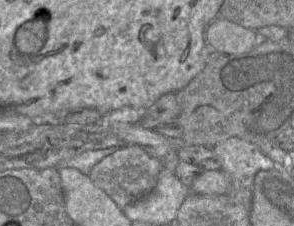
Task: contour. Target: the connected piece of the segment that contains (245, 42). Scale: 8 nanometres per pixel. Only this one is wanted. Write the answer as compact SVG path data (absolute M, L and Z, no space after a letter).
M217 16L206 28L205 40L220 53L243 54L251 51L259 42L255 30L245 28Z

